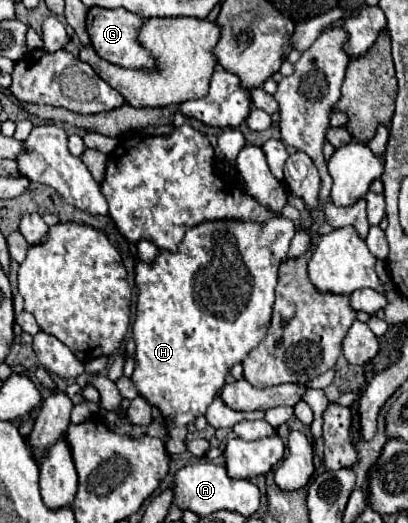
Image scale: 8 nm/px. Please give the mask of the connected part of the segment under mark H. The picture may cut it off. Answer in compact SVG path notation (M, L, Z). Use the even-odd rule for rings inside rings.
M271 217L265 223L257 221L237 221L237 219L223 219L223 221L203 221L195 227L189 227L183 241L179 243L177 251L159 251L157 259L153 263L135 263L135 285L137 285L137 311L135 311L135 323L133 323L133 341L135 341L135 371L131 375L131 381L135 383L139 395L153 407L159 409L167 423L167 453L169 455L179 455L187 451L185 437L187 437L187 425L195 423L199 415L205 415L207 407L211 401L221 393L225 385L225 377L229 375L231 367L237 363L243 363L243 359L249 355L251 349L255 349L267 335L269 323L271 323L271 311L273 311L273 301L275 301L275 285L277 285L277 271L279 263L287 257L289 243L295 235L295 227L289 219L285 217Z

